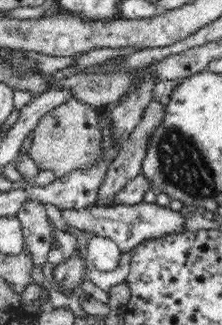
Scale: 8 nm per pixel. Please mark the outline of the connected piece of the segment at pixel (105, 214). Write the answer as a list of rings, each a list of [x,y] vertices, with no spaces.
[[[144,201],[137,202],[137,204],[117,204],[103,208],[89,207],[76,211],[62,210],[61,214],[69,226],[93,232],[94,236],[109,238],[117,244],[121,252],[131,251],[139,242],[143,242],[147,238],[162,238],[165,234],[181,233],[181,228],[185,224],[179,211]]]

